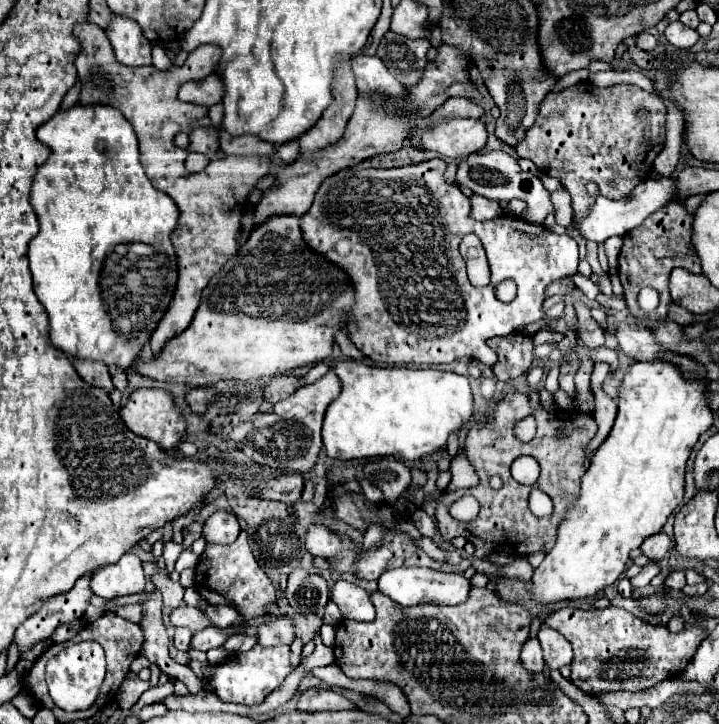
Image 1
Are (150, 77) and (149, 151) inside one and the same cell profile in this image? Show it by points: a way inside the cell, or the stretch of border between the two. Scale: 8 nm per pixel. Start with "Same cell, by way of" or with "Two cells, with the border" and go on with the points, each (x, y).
Same cell, by way of (154, 114)

